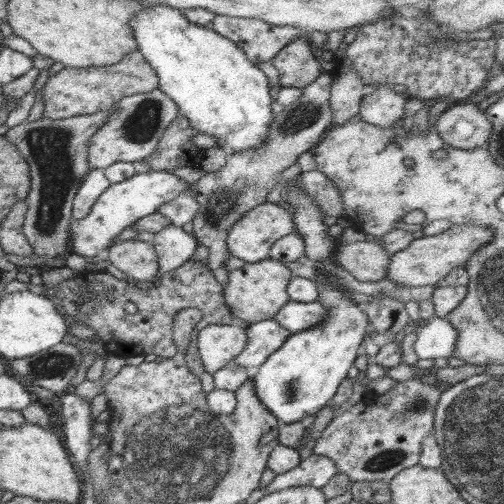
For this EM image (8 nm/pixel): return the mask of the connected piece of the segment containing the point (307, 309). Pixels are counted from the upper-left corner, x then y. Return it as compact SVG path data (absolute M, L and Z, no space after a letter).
M288 301L273 319L287 332L296 334L317 326L324 317L328 317L328 310L318 301Z

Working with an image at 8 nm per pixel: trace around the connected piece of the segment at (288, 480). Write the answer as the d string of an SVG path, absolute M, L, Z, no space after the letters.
M314 453L304 456L296 468L292 469L278 474L266 487L266 494L280 492L284 488L296 488L296 486L314 486L321 489L339 472L330 458Z

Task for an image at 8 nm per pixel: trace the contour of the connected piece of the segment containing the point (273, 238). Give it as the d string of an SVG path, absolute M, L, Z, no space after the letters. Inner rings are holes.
M270 202L252 208L234 224L227 239L229 253L246 263L254 263L269 258L272 246L284 236L295 233L293 216L288 210Z

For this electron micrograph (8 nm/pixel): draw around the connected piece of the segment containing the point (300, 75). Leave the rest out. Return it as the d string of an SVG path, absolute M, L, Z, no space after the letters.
M302 36L286 44L272 58L272 64L278 69L280 87L303 89L320 75L321 59L307 36Z

